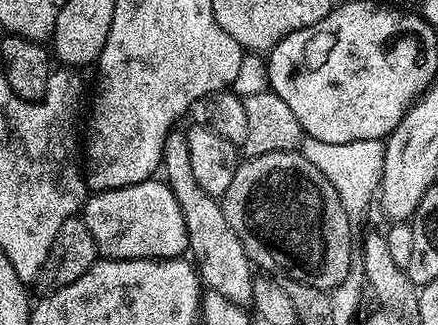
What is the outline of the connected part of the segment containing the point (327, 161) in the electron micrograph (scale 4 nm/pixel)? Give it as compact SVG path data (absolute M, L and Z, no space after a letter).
M304 137L301 142L301 153L305 156L305 160L309 160L309 164L313 164L313 168L317 168L317 172L321 172L321 176L325 176L325 180L329 180L329 184L333 184L333 188L337 188L337 196L345 208L345 212L352 220L358 220L367 210L367 205L372 205L373 199L376 197L379 189L379 181L383 175L383 148L384 143L380 140L357 140L349 144L325 144L316 138Z

